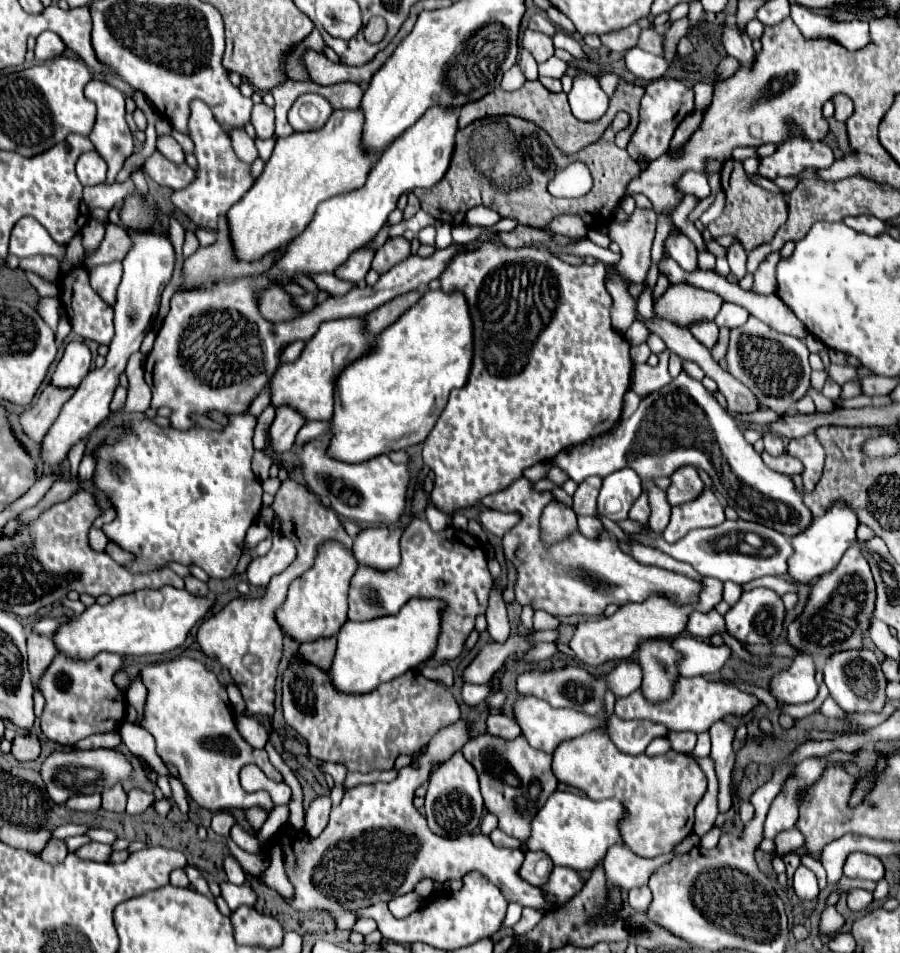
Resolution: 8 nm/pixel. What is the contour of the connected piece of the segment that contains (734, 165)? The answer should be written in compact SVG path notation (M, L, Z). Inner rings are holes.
M731 158L723 164L723 168L721 168L721 188L725 192L723 214L707 226L707 230L715 238L723 236L723 234L731 234L731 236L737 236L741 240L745 250L753 250L759 244L769 242L773 238L773 234L777 232L777 228L785 224L788 217L787 198L783 194L775 194L775 192L769 192L769 190L753 184L747 178L741 162Z

